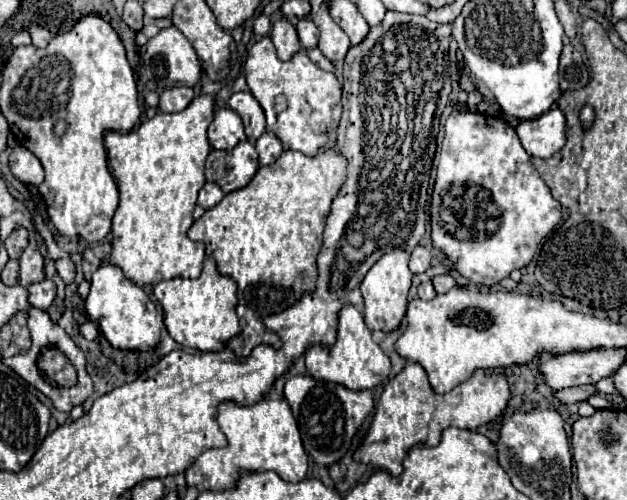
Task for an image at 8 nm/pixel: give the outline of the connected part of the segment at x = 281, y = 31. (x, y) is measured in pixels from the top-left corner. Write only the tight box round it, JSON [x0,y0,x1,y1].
[270,16,300,60]

